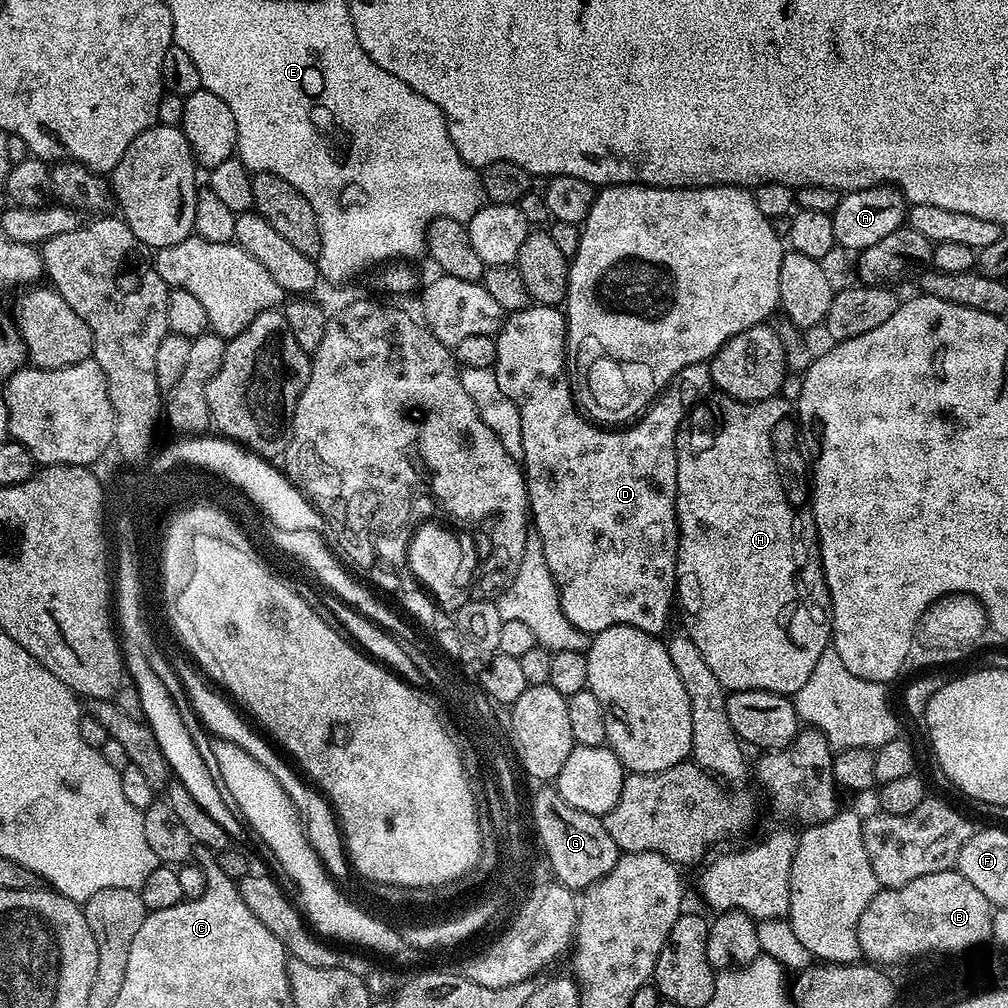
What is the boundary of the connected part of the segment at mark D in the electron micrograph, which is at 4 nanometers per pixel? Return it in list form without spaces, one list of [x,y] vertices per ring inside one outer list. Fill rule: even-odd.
[[[533,303],[527,308],[523,308],[521,312],[511,313],[505,319],[504,325],[500,327],[500,331],[496,333],[496,345],[498,346],[498,358],[496,359],[496,367],[494,369],[496,377],[498,378],[498,386],[502,390],[502,394],[506,394],[506,398],[510,398],[510,402],[514,402],[514,406],[518,406],[518,414],[522,418],[522,454],[524,455],[522,461],[522,467],[526,477],[526,483],[528,486],[528,507],[530,509],[530,519],[532,518],[534,525],[534,531],[538,534],[538,538],[542,542],[542,554],[546,558],[546,566],[550,570],[550,574],[554,578],[556,583],[557,594],[560,596],[560,606],[562,608],[562,614],[566,614],[566,618],[569,622],[580,632],[585,634],[595,634],[606,630],[610,626],[615,624],[625,624],[626,626],[634,626],[638,630],[642,630],[646,634],[651,636],[660,636],[663,633],[663,628],[668,624],[668,615],[671,614],[674,604],[674,593],[676,591],[676,551],[680,545],[680,526],[676,523],[676,445],[678,443],[678,433],[681,431],[680,423],[684,420],[684,415],[691,410],[692,407],[695,409],[697,405],[701,403],[700,399],[707,394],[708,391],[713,391],[714,385],[712,382],[712,375],[708,369],[707,363],[702,364],[691,364],[686,366],[682,370],[678,370],[678,374],[672,381],[664,388],[664,391],[652,401],[644,410],[643,416],[639,420],[627,425],[627,426],[597,426],[591,419],[583,420],[581,409],[578,407],[575,399],[572,386],[570,383],[570,372],[566,367],[566,361],[568,359],[568,331],[566,330],[566,322],[564,321],[564,313],[559,307],[551,304],[538,304]]]

